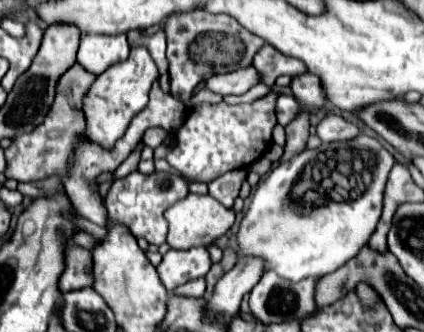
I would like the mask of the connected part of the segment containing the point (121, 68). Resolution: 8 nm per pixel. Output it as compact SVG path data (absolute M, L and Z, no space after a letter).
M134 47L126 61L120 61L108 67L100 77L94 79L88 95L84 97L84 115L86 115L86 129L80 137L108 149L124 135L128 123L136 113L140 113L148 105L148 93L152 83L158 79L158 69L154 59L150 57L146 47Z

